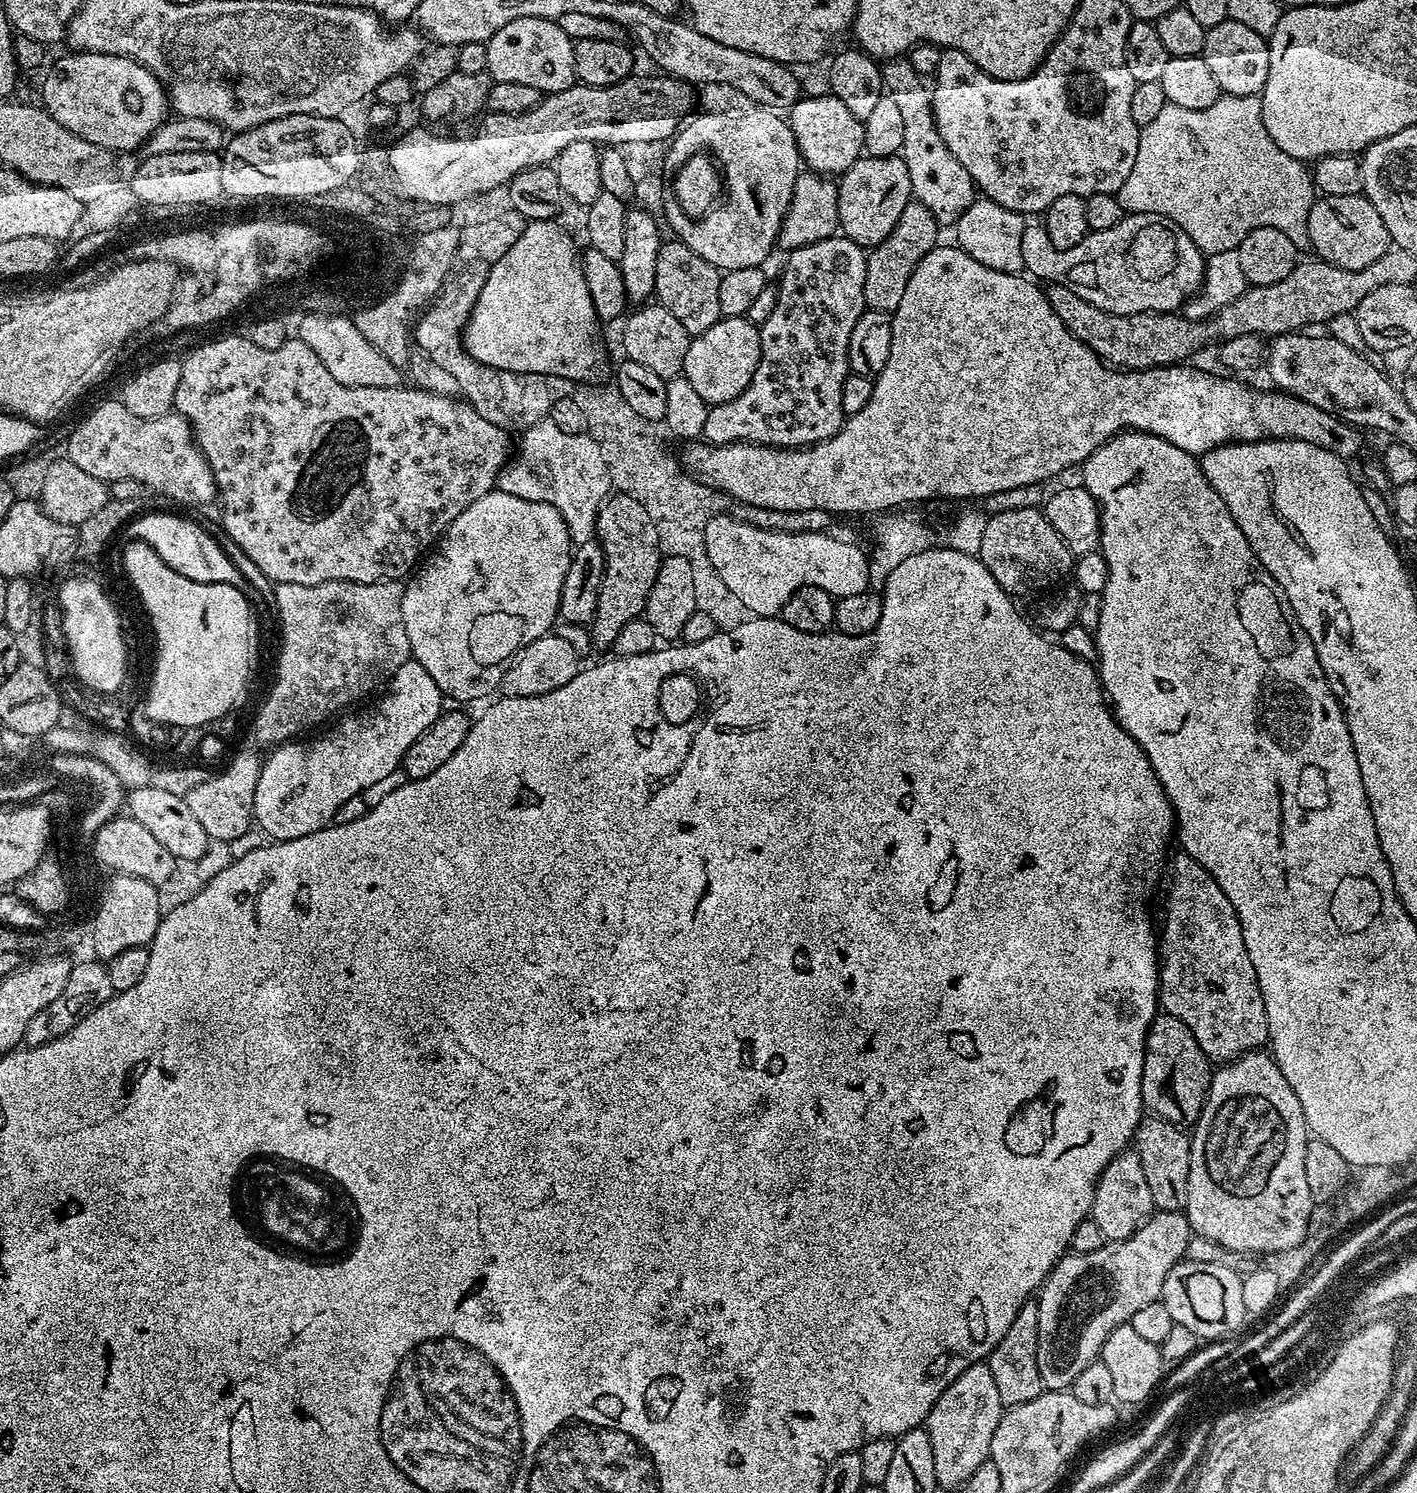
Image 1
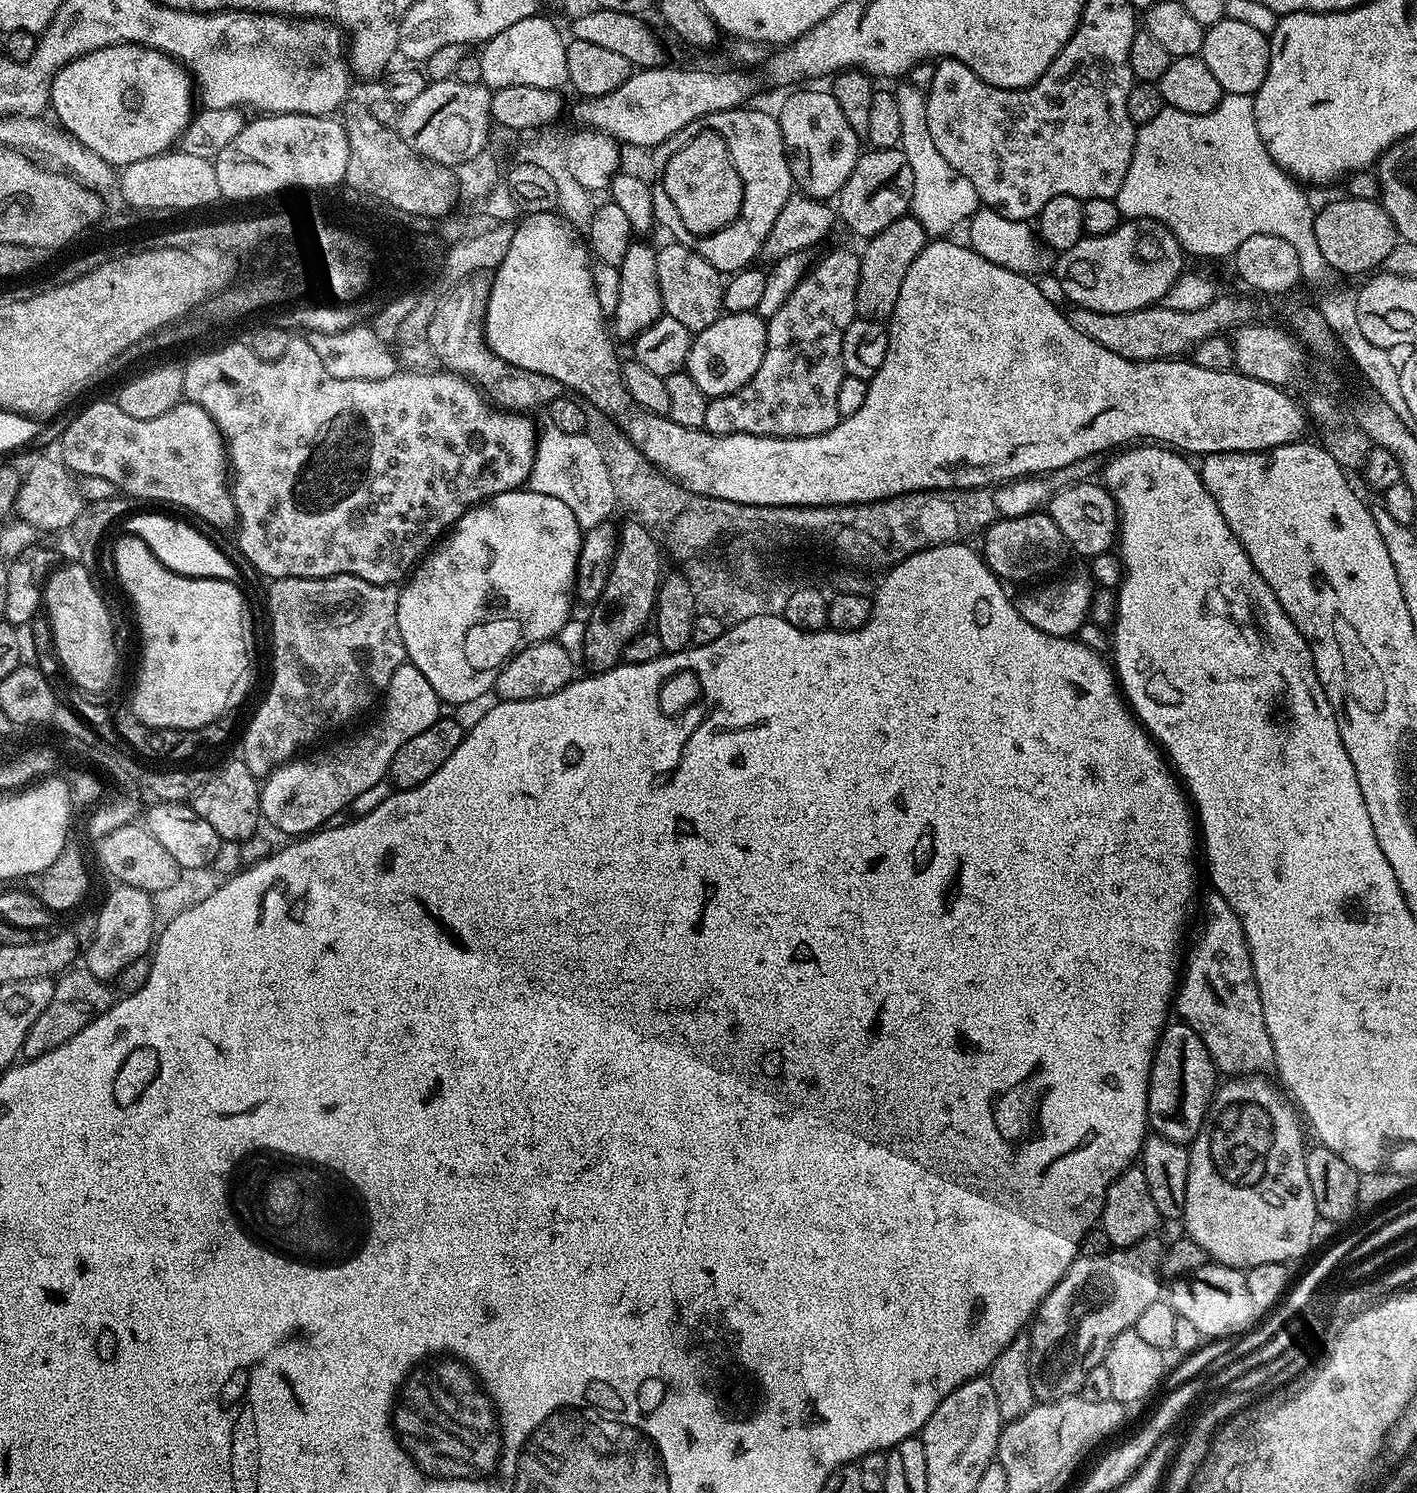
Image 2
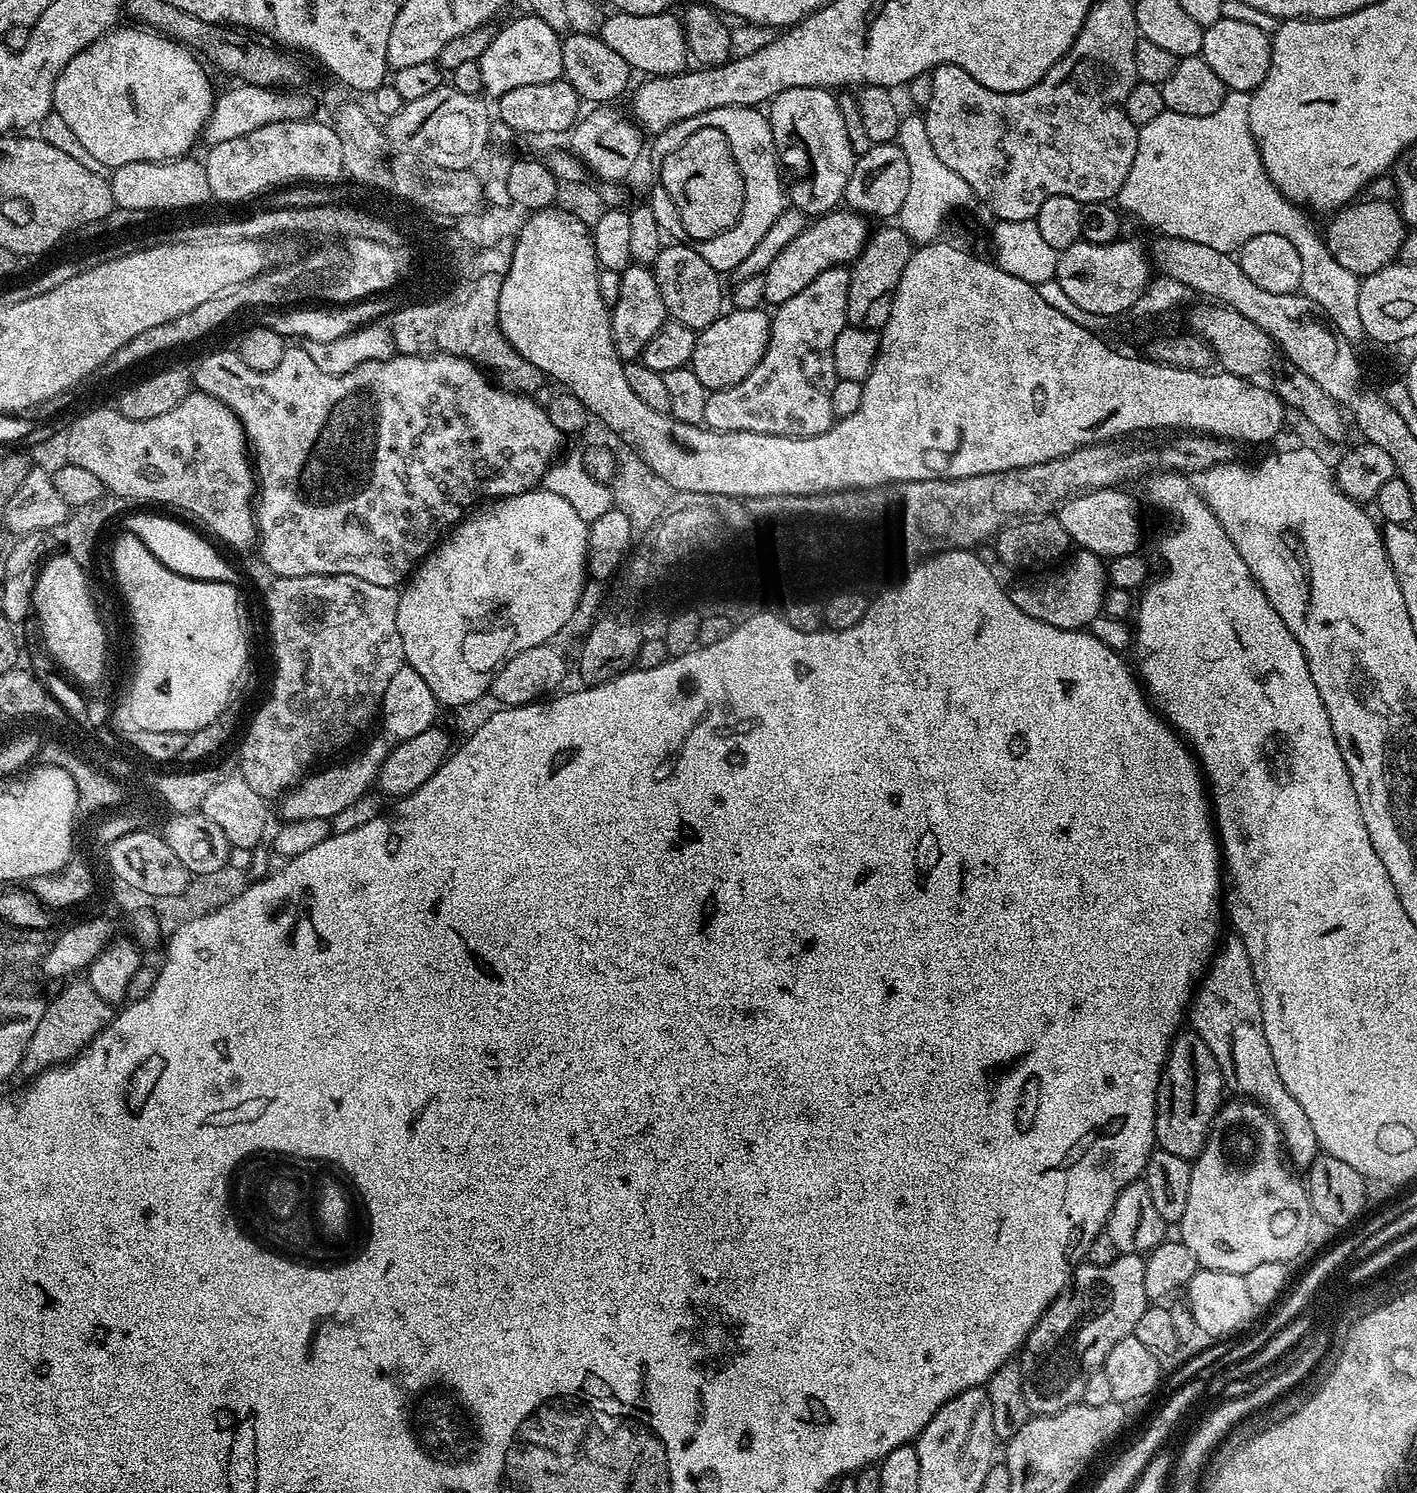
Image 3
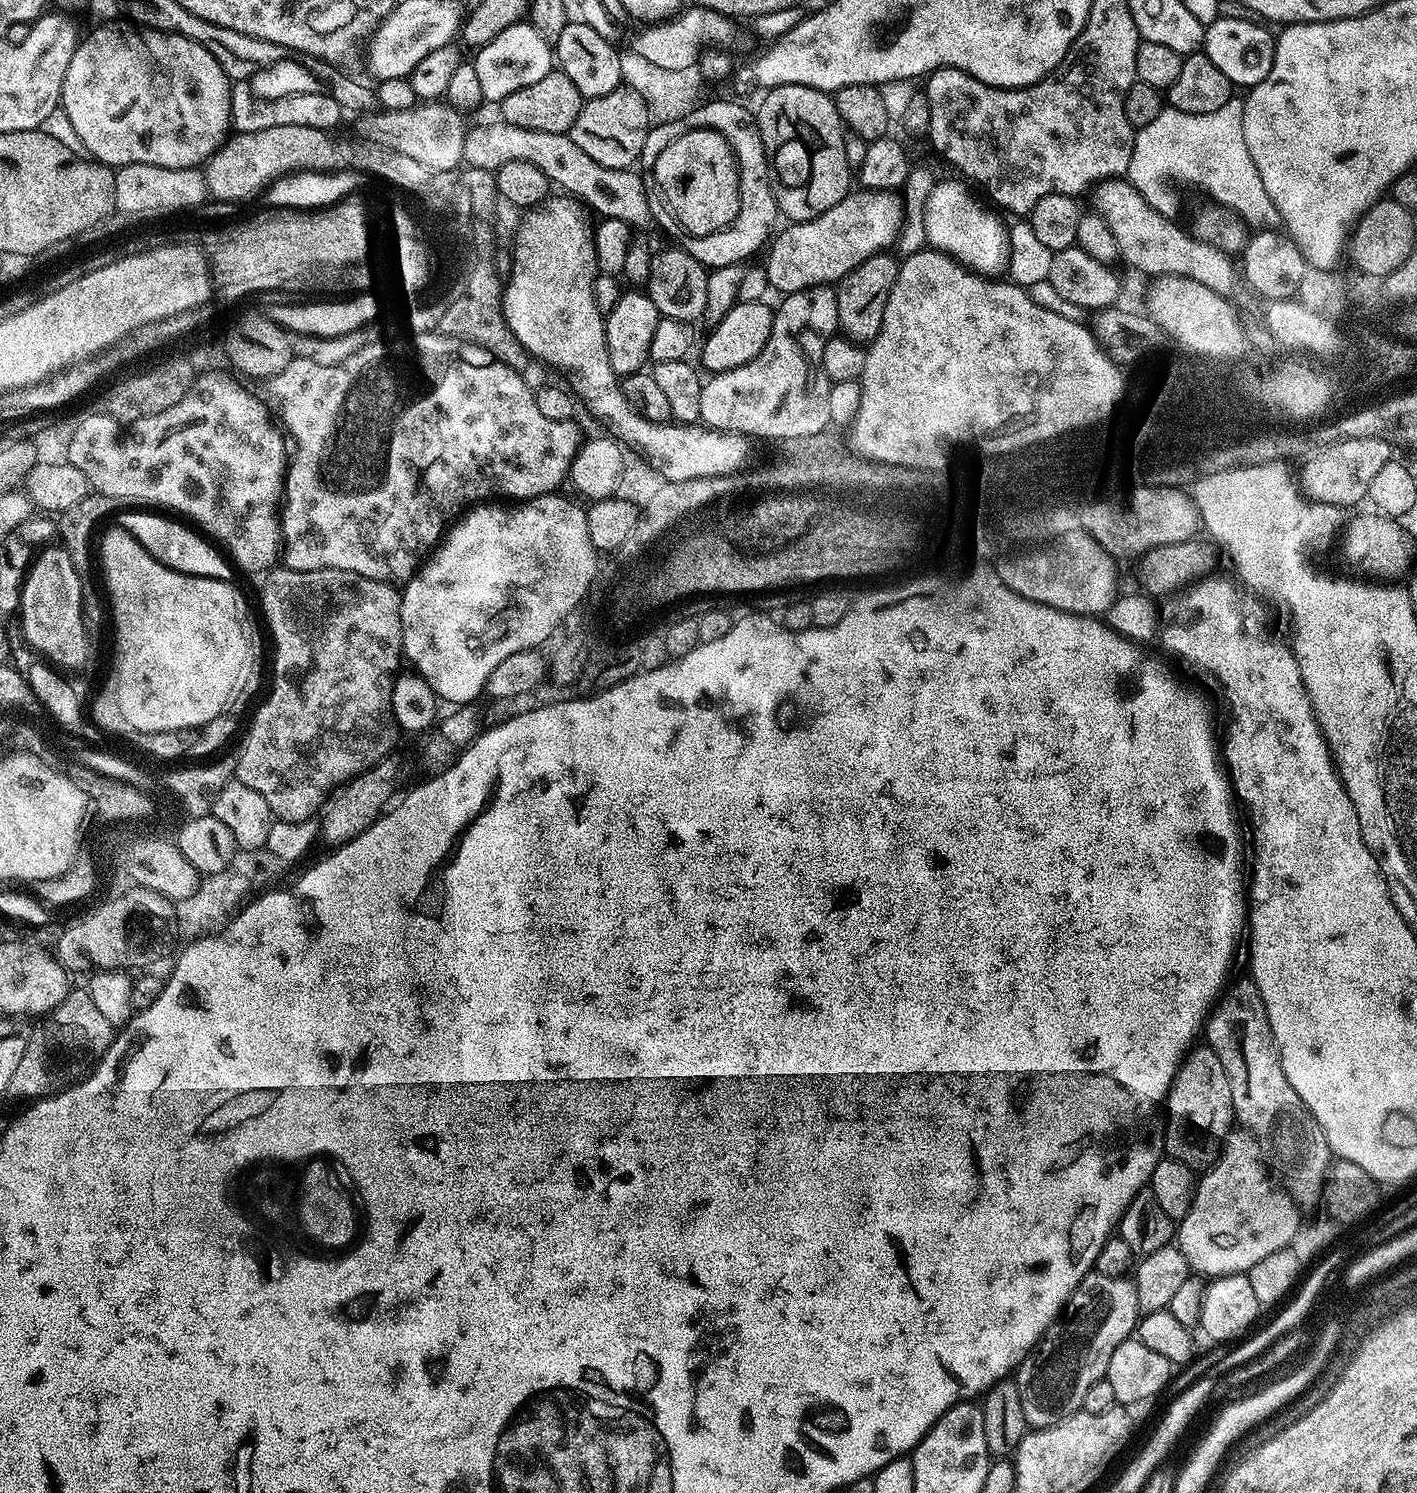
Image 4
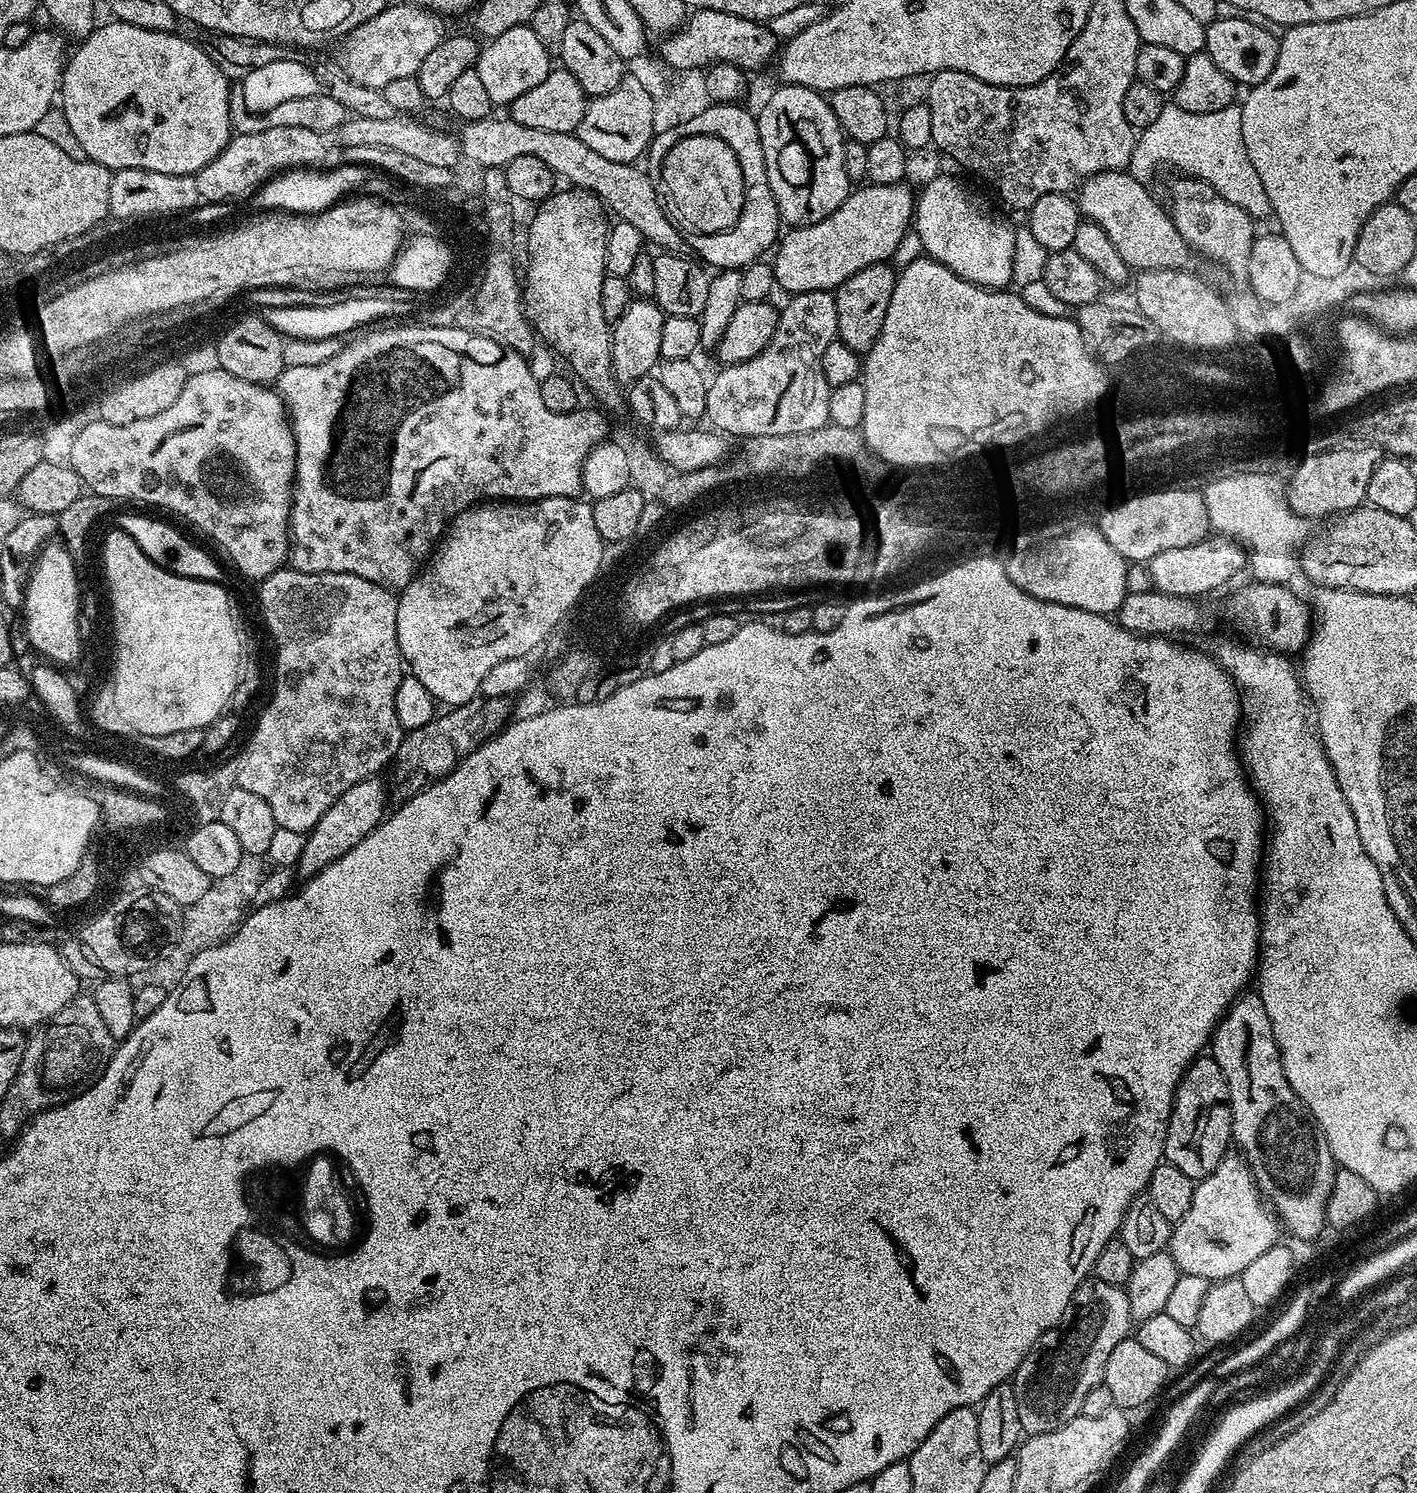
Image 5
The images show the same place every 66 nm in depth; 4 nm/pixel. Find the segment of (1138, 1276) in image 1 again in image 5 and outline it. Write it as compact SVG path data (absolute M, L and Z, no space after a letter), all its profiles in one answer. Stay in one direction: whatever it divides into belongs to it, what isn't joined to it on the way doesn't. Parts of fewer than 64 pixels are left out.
M1095 1278L1083 1280L1076 1287L1066 1320L1067 1322L1042 1334L1042 1338L1034 1345L1031 1354L1022 1362L1022 1366L1018 1366L1016 1375L1010 1381L1014 1398L1018 1398L1018 1420L1022 1422L1022 1430L1028 1436L1041 1436L1058 1430L1066 1426L1066 1422L1080 1415L1086 1394L1090 1394L1090 1390L1104 1379L1106 1361L1110 1359L1114 1346L1129 1339L1134 1328L1127 1291Z

